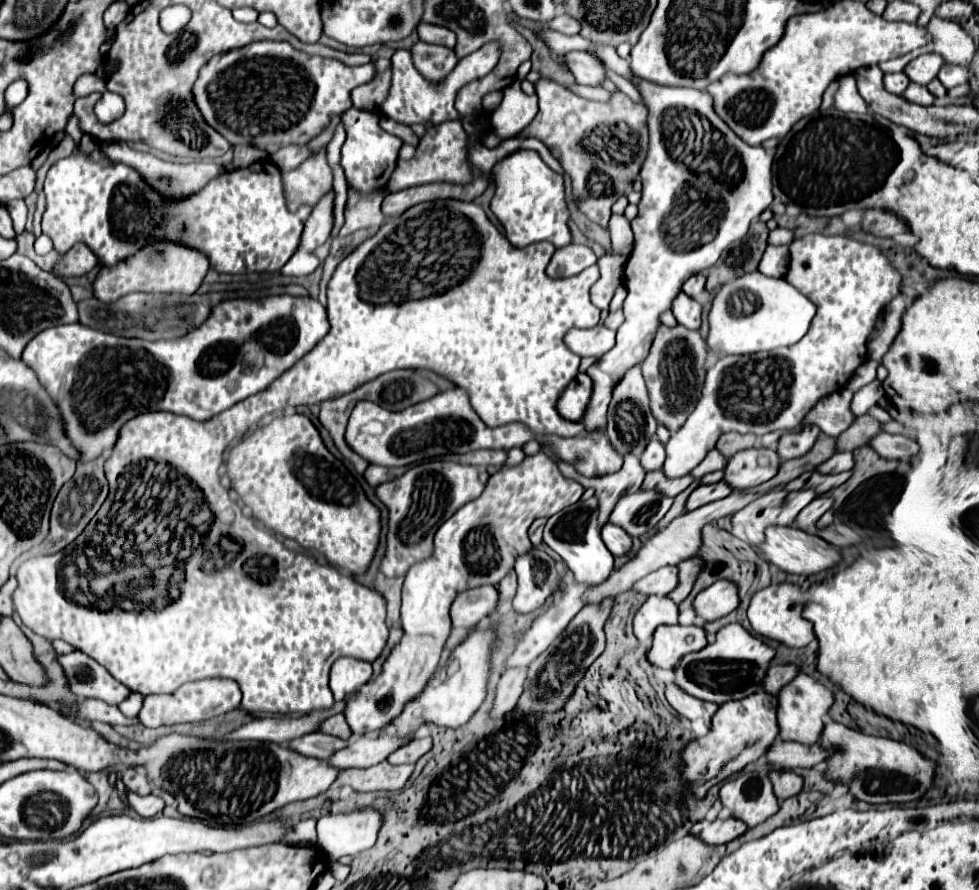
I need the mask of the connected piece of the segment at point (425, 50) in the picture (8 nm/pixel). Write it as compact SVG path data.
M418 42L410 52L414 58L414 66L428 80L442 80L458 64L456 52L446 46Z

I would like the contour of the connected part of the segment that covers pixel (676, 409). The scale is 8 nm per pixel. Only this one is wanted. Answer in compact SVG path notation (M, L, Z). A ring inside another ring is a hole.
M660 326L654 344L650 348L648 358L642 362L642 374L650 394L650 408L658 422L662 422L670 432L676 432L690 410L694 410L700 390L704 384L696 384L704 376L704 360L706 360L706 342L694 330L686 330L684 326Z

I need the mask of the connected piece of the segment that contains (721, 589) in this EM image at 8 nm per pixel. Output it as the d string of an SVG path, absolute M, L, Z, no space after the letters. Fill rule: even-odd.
M732 580L714 582L710 588L702 590L694 600L696 614L708 622L730 614L738 606L740 606L738 586Z

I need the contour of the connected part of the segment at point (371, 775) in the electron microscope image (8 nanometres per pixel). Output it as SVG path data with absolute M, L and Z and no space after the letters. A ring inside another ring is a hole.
M382 760L376 766L370 768L348 768L340 770L338 782L342 786L350 786L356 792L394 792L402 790L408 778L414 772L414 764L404 764L404 766L390 766L388 760Z

